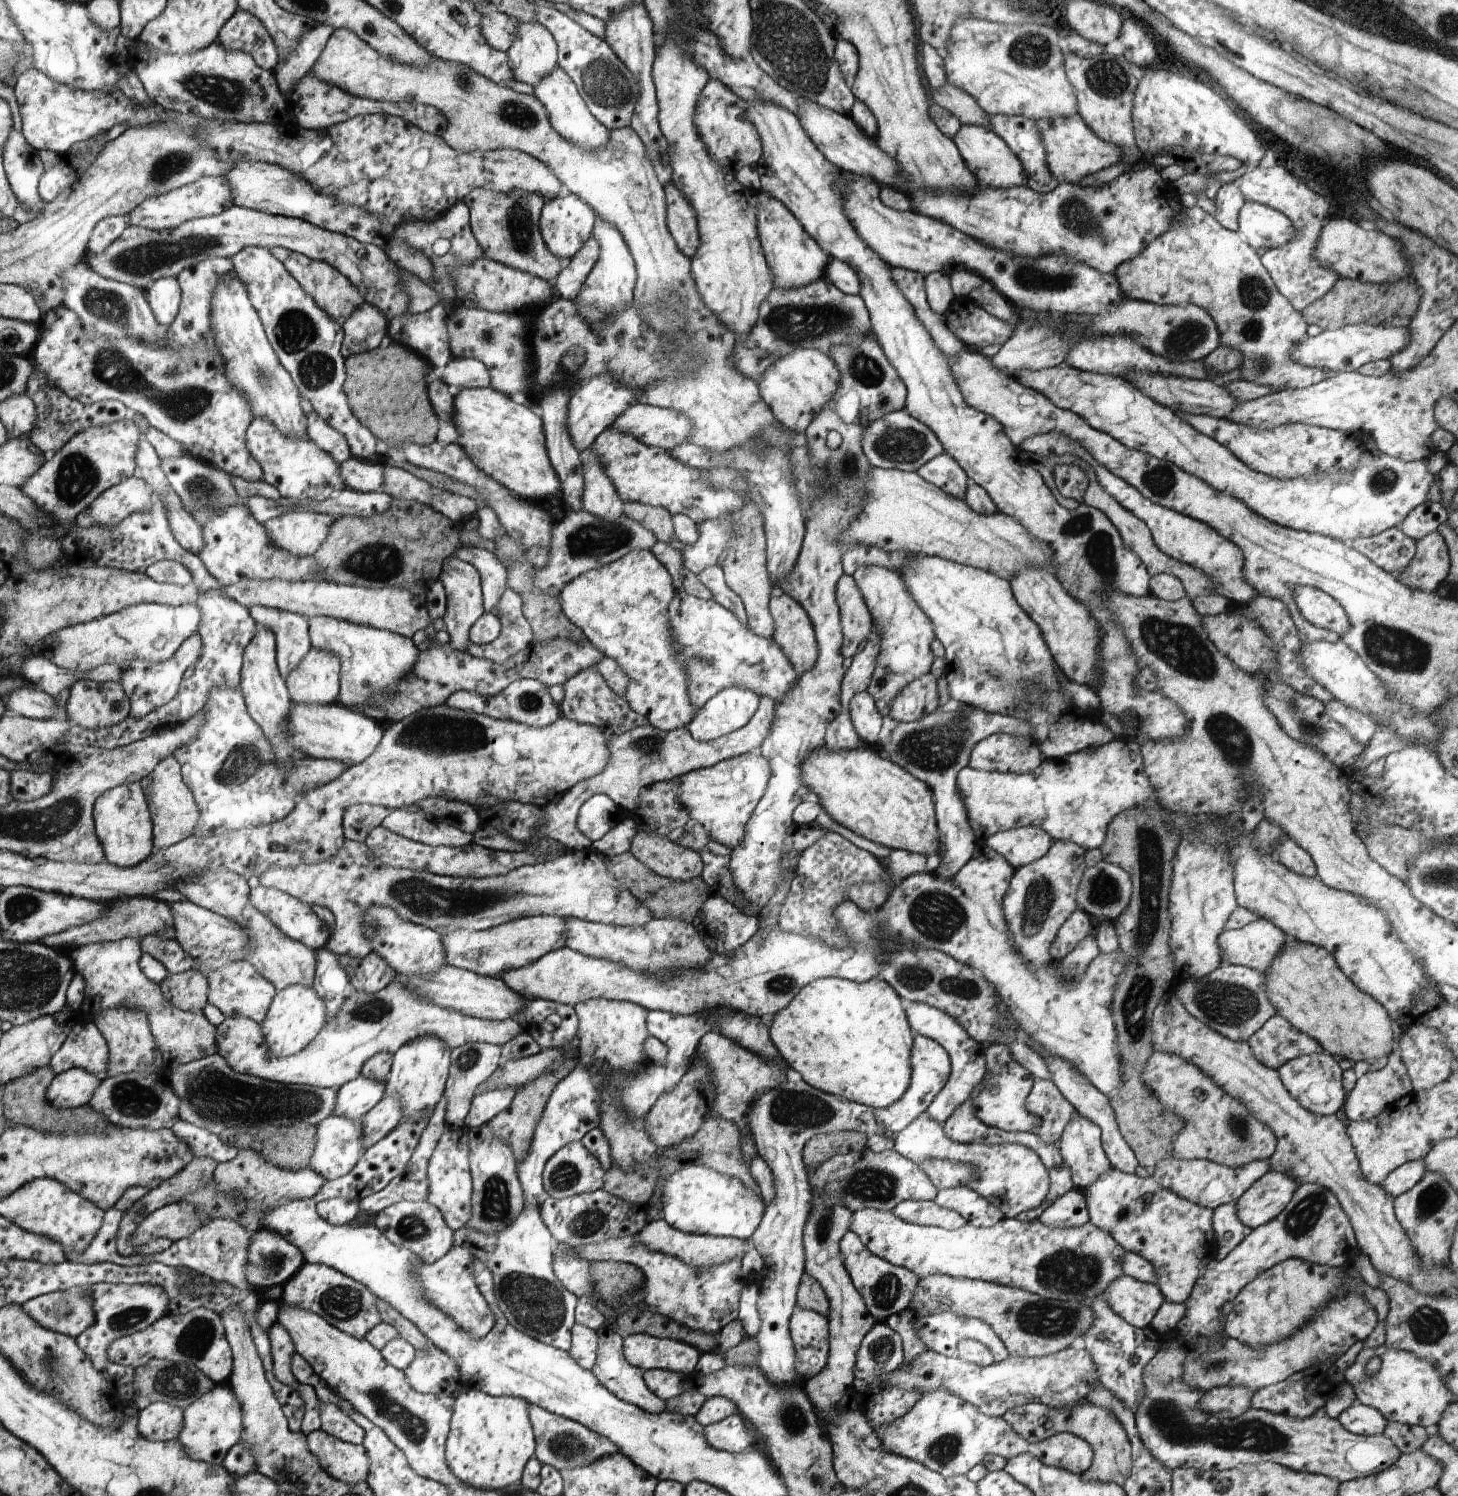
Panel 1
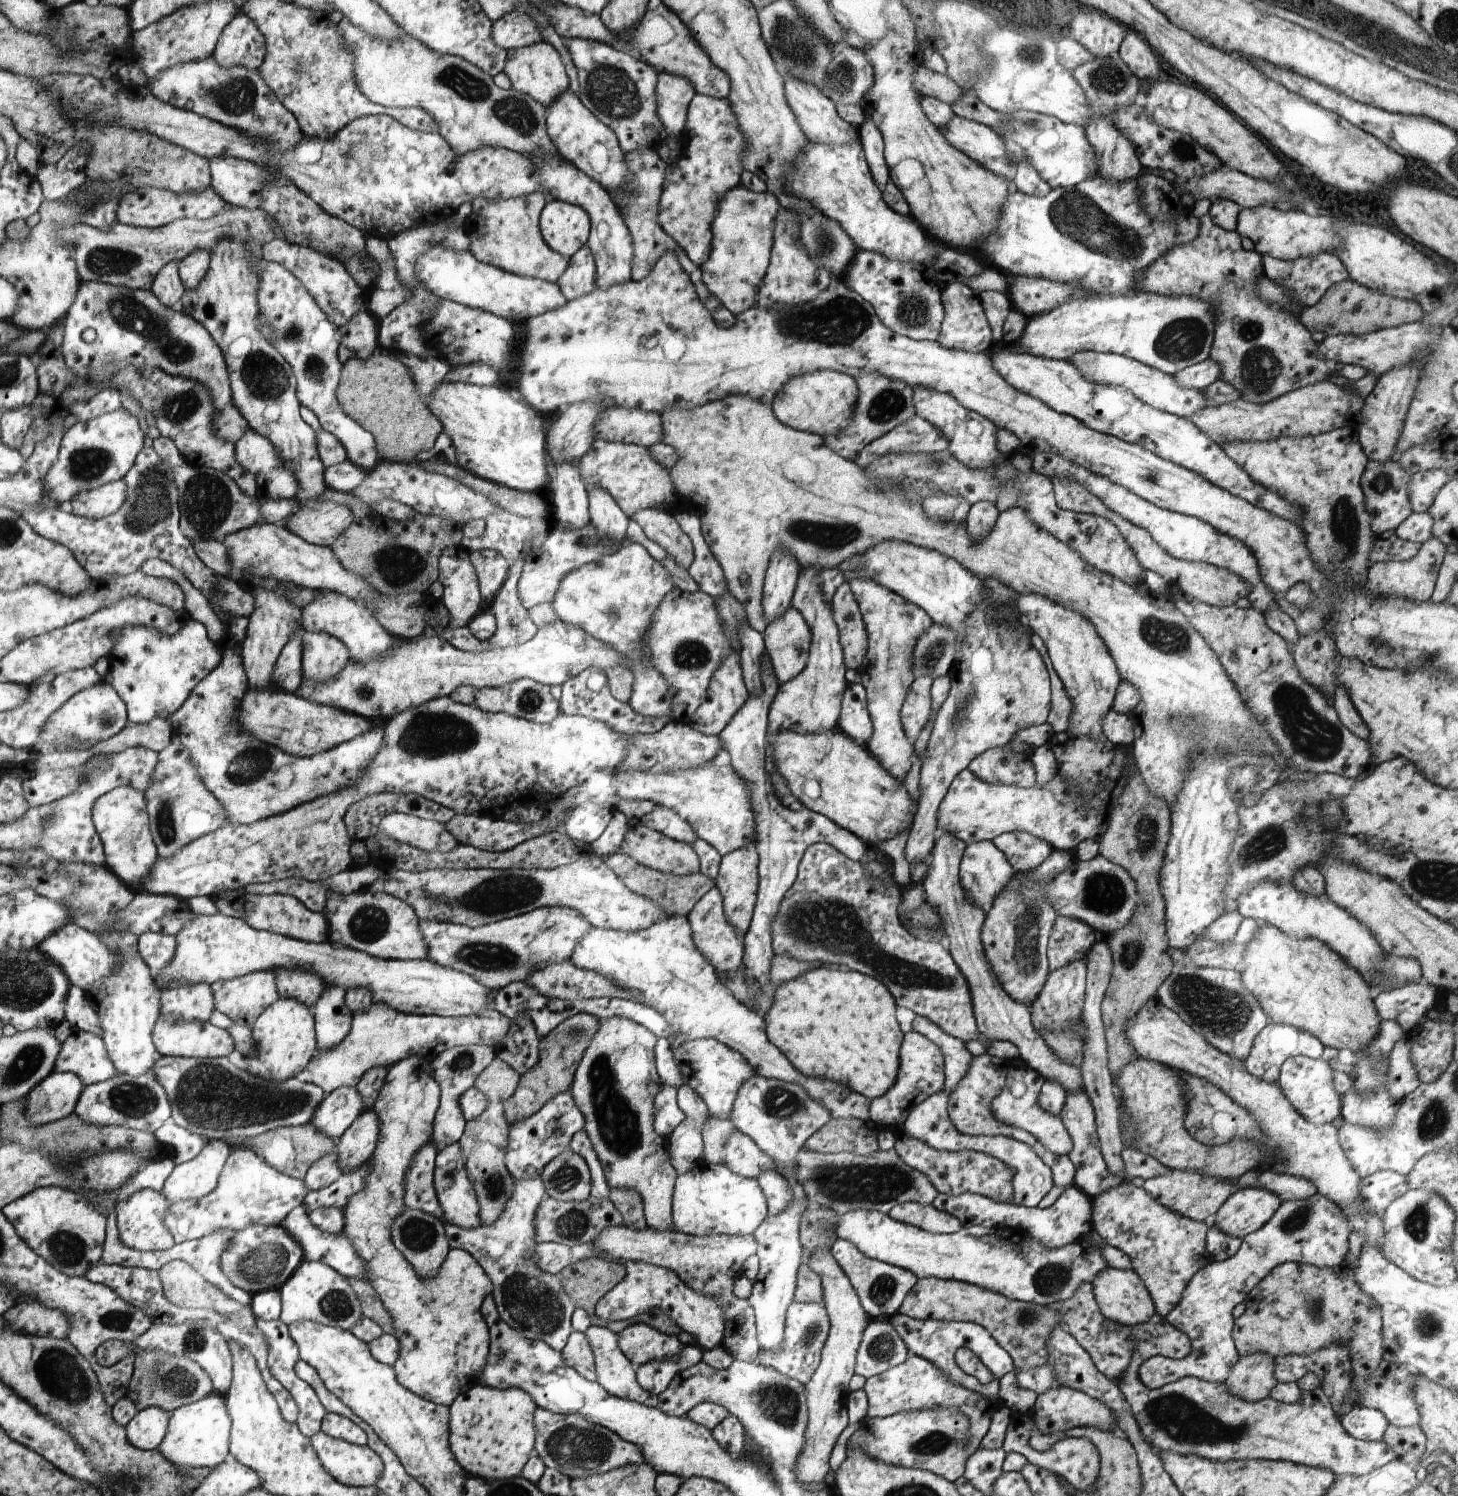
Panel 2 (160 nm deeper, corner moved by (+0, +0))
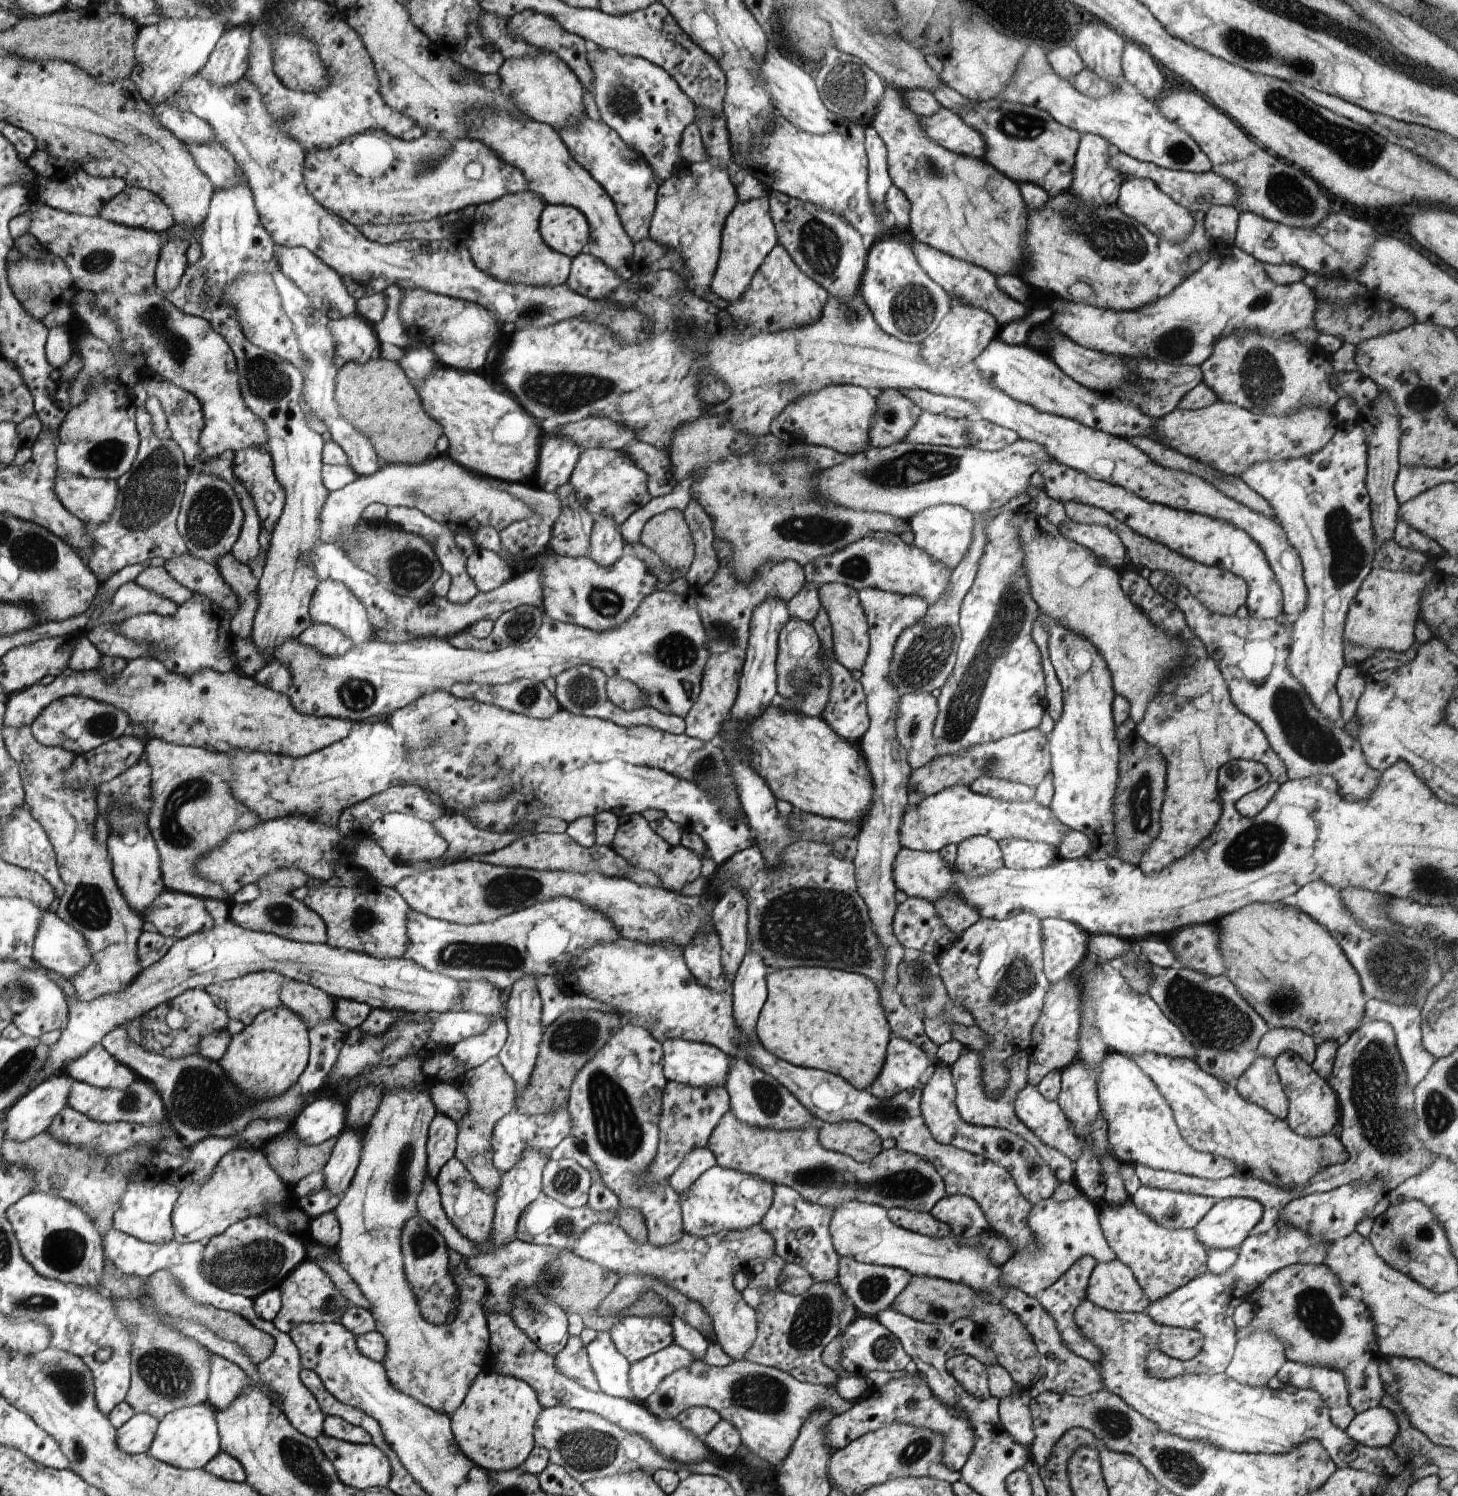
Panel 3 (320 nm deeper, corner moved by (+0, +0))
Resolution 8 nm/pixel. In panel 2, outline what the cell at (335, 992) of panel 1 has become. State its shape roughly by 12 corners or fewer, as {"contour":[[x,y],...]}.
{"contour":[[328,984],[311,1007],[316,1048],[339,1044],[352,1013],[345,991]]}

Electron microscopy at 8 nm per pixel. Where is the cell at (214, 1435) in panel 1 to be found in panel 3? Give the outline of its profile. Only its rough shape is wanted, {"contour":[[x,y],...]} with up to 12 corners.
{"contour":[[206,1400],[167,1413],[148,1450],[178,1469],[220,1452]]}

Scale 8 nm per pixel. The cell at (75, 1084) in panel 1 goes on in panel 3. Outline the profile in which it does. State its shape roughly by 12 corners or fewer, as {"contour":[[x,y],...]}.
{"contour":[[69,1077],[41,1081],[5,1110],[4,1136],[45,1131],[67,1105]]}

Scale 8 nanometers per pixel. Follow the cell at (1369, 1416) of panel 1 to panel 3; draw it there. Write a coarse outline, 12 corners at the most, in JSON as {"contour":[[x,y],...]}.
{"contour":[[1389,1409],[1354,1413],[1344,1430],[1366,1447],[1388,1447],[1399,1430]]}

